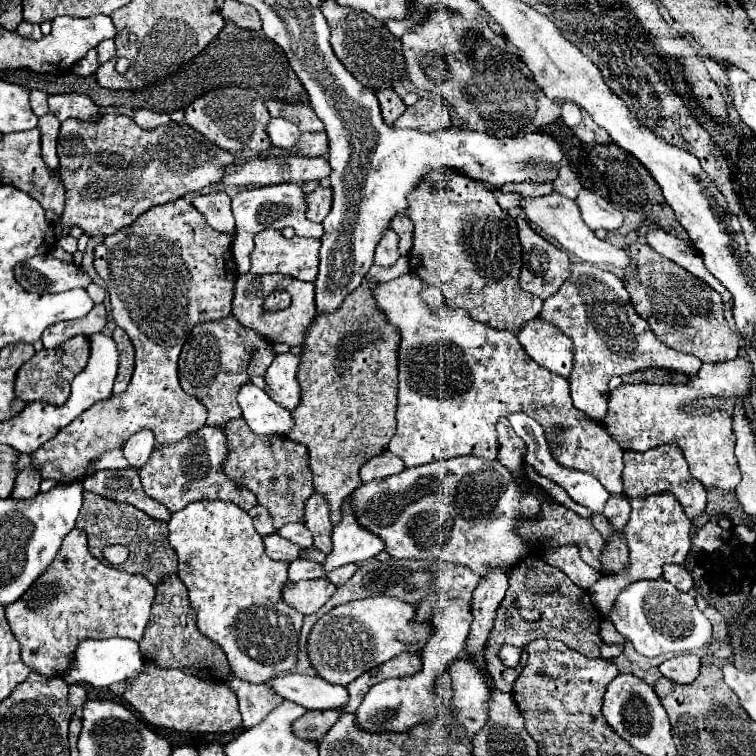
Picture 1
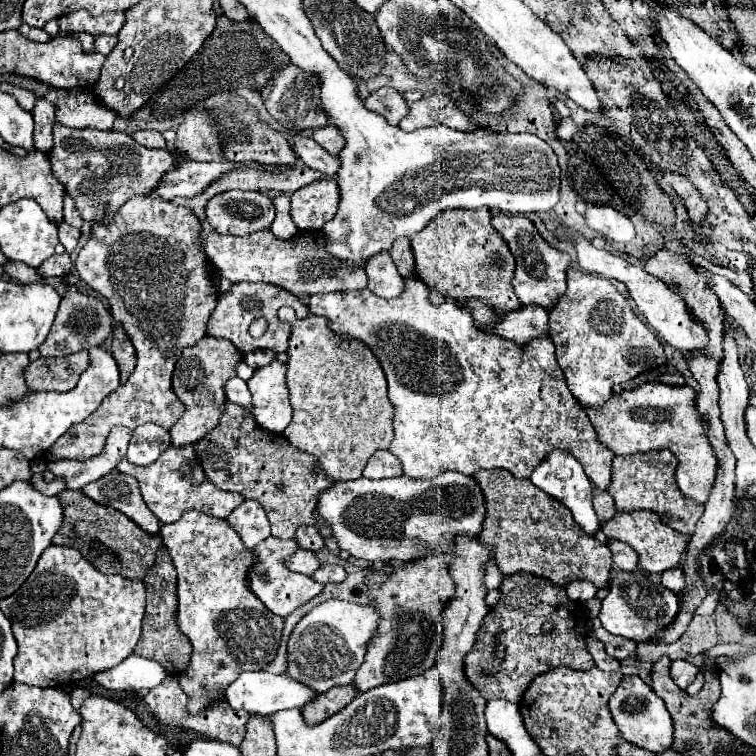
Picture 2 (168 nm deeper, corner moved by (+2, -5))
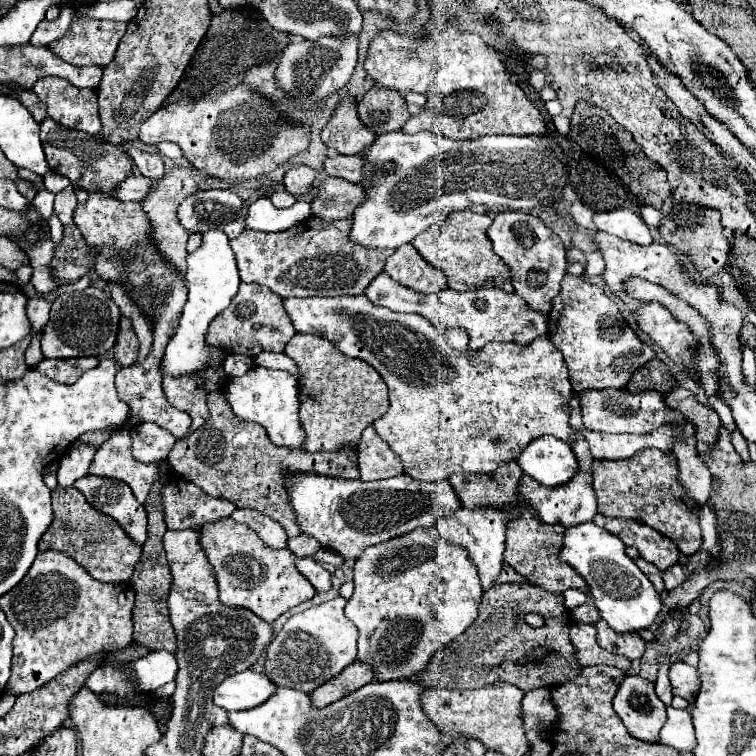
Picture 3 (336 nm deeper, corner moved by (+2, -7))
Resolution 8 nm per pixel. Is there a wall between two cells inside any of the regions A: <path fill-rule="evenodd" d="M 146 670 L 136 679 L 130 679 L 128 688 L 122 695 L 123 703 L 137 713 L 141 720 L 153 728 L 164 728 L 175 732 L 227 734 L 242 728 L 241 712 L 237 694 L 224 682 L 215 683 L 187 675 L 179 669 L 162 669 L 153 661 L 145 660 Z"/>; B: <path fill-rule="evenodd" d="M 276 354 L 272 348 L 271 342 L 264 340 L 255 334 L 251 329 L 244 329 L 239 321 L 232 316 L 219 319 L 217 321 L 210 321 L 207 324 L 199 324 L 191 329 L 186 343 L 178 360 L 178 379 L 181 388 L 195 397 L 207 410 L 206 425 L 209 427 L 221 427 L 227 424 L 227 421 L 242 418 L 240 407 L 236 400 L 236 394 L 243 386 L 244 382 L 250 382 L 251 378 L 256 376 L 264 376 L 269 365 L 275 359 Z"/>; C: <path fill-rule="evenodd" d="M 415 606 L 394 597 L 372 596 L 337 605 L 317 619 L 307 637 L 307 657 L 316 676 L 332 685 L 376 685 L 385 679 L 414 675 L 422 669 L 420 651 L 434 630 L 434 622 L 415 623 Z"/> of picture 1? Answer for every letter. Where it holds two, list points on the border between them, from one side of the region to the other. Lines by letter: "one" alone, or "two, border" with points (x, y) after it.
A: one
B: one
C: two, border (419, 652), (399, 652), (388, 660), (365, 670), (348, 684)

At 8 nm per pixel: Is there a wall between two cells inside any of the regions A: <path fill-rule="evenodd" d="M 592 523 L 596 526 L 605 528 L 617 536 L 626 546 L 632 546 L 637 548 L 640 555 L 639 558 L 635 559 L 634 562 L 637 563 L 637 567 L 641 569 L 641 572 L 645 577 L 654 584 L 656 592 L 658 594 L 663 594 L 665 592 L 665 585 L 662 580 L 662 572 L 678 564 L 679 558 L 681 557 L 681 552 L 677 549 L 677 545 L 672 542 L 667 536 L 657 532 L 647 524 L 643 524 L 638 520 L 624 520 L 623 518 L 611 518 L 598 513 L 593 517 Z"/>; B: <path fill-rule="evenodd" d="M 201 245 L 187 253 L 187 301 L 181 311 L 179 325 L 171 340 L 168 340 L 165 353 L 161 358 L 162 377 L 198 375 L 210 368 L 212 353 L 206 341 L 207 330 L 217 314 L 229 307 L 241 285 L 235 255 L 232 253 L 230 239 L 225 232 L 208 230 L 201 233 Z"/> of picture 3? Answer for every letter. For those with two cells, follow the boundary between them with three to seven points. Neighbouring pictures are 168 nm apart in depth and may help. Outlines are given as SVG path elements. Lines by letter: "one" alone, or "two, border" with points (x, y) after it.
A: two, border (639, 557), (643, 557), (652, 563), (661, 572)
B: one

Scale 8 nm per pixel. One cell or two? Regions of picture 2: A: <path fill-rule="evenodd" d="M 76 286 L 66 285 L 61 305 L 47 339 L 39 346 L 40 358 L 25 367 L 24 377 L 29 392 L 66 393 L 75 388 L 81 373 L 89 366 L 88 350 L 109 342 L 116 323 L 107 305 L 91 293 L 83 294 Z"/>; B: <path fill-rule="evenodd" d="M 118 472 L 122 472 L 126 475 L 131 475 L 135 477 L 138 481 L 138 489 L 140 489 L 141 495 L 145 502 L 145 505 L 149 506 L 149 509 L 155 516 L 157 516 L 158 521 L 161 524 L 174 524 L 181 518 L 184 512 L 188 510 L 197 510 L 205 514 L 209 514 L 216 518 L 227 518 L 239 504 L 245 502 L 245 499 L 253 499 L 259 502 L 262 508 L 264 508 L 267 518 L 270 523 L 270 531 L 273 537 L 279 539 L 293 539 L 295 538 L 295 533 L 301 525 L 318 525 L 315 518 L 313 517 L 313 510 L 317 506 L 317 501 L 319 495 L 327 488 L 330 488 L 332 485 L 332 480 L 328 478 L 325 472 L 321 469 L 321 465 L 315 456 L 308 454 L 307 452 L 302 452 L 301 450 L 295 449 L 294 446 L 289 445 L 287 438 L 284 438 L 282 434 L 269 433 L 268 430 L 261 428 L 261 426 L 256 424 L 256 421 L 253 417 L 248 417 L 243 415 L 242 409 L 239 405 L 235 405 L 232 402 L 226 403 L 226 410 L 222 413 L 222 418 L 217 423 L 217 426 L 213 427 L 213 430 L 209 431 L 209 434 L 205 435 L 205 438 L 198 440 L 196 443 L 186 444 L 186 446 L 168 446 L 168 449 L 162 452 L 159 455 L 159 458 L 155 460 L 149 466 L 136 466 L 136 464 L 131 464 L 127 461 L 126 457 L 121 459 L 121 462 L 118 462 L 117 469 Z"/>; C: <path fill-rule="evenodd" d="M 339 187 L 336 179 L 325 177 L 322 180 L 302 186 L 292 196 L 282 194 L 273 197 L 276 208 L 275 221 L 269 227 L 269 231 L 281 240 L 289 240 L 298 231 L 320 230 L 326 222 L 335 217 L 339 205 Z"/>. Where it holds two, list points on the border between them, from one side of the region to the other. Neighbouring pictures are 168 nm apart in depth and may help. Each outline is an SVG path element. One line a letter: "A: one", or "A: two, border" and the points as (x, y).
A: two, border (87, 350), (82, 349), (60, 356), (41, 356)
B: two, border (196, 443), (195, 454), (206, 477), (221, 489), (236, 491), (246, 498)
C: two, border (290, 196), (289, 214), (298, 230)

